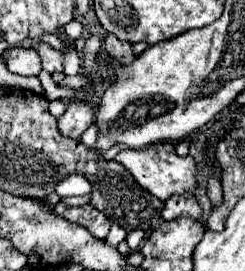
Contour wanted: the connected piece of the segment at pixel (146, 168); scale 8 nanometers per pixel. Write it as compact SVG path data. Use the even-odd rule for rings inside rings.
M159 143L159 145L149 145L145 149L121 149L115 157L117 163L121 163L131 175L133 179L151 195L155 195L161 201L167 201L169 197L177 195L177 193L197 193L197 161L191 155L179 157L175 153L175 145L173 143Z

